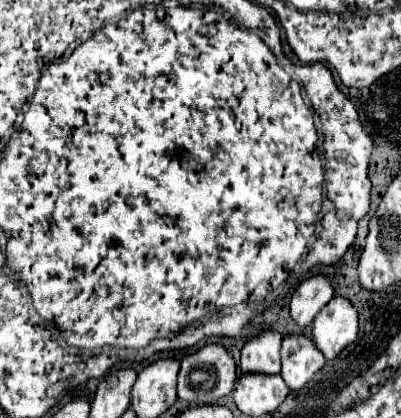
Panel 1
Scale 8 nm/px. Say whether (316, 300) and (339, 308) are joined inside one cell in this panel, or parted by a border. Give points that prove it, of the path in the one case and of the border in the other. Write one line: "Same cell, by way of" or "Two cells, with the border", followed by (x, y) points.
Two cells, with the border (308, 331), (319, 311), (335, 295)

